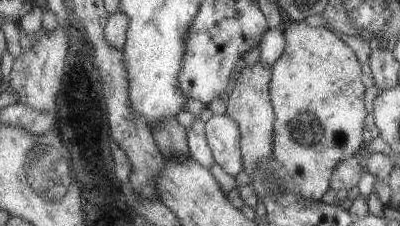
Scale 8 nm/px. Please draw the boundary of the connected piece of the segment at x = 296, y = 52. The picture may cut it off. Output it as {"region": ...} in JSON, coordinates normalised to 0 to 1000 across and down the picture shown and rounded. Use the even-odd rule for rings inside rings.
{"region":[[[728,93],[713,128],[705,128],[713,168],[713,199],[705,239],[680,283],[678,345],[673,354],[673,438],[680,447],[683,500],[690,518],[683,540],[683,695],[718,752],[718,765],[733,788],[740,841],[775,889],[795,889],[805,858],[823,832],[823,788],[835,739],[865,699],[880,695],[880,681],[900,655],[905,637],[908,575],[913,566],[910,460],[905,460],[905,407],[910,407],[910,372],[900,354],[900,283],[885,248],[885,230],[845,173],[828,137],[815,133],[805,111],[775,119],[758,93]]]}

